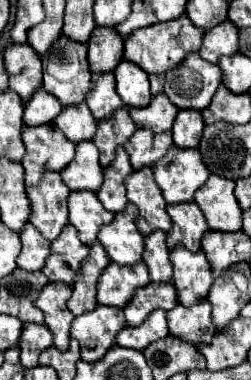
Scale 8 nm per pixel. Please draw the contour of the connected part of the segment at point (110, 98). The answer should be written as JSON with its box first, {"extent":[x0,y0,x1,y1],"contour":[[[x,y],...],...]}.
{"extent":[86,73,124,121],"contour":[[[114,73],[92,75],[92,85],[86,95],[86,103],[98,121],[112,115],[116,109],[124,107],[120,95],[116,95]]]}

